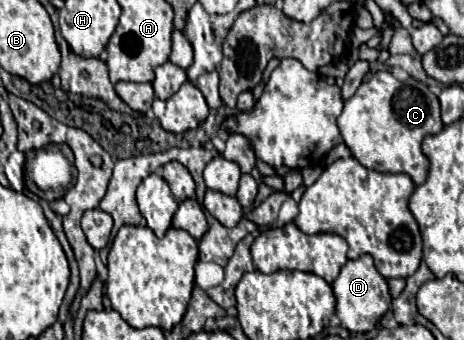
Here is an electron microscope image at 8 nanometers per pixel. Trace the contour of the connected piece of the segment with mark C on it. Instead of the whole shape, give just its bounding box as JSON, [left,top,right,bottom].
[338,71,442,185]

